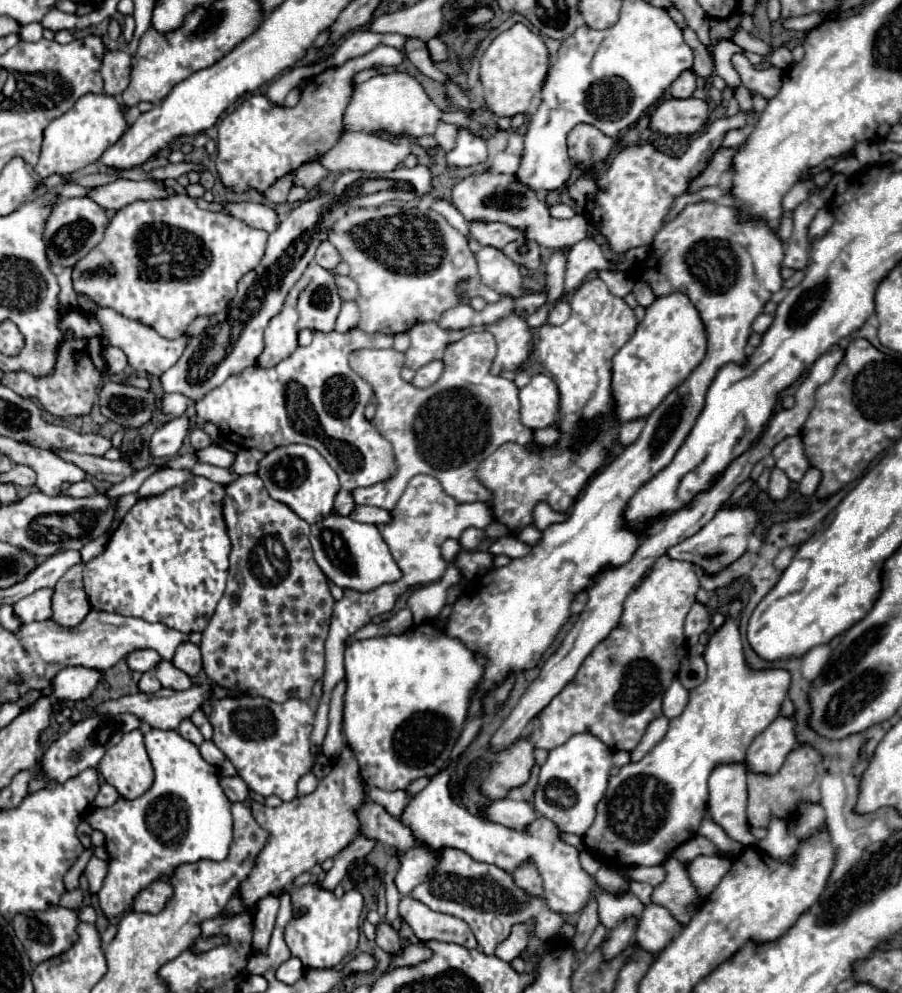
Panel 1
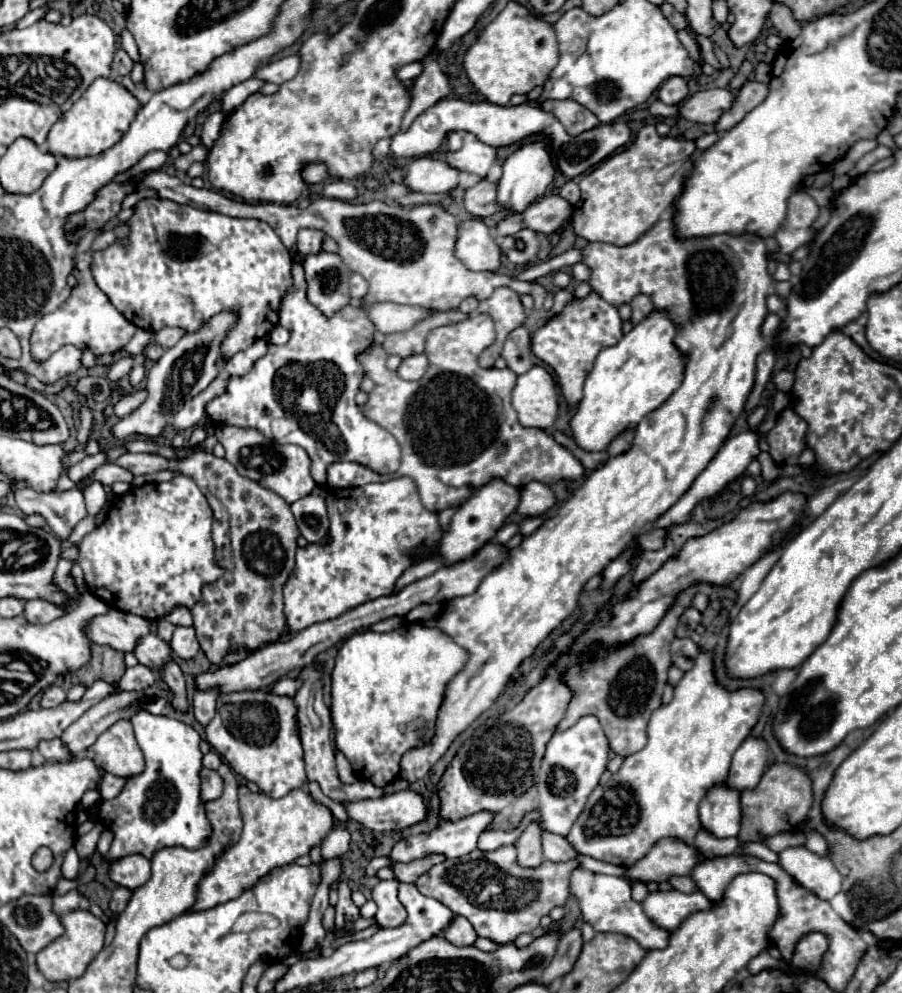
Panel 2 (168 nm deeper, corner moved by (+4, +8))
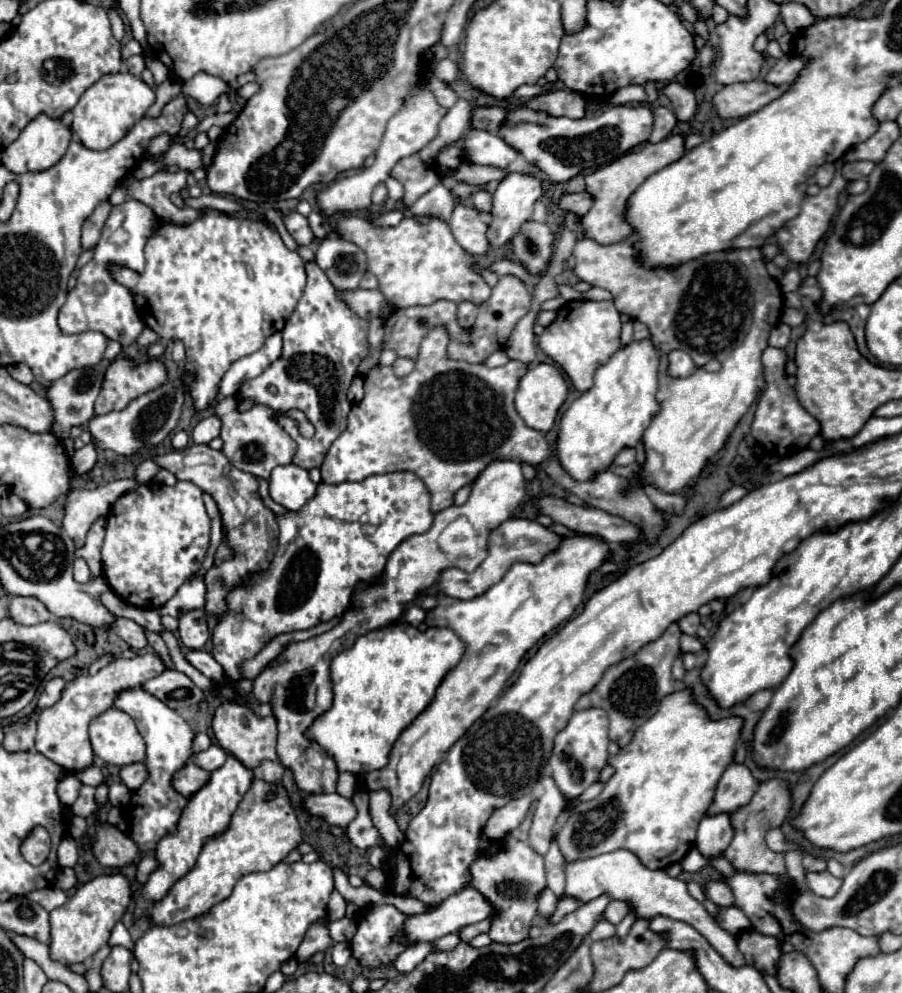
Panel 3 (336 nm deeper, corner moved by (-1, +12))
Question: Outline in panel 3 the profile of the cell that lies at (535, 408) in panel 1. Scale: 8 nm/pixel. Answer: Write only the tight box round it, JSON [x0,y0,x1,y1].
[515,363,567,433]

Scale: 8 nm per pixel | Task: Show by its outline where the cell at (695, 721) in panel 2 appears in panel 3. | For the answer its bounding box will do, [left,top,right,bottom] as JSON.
[557,691,743,869]

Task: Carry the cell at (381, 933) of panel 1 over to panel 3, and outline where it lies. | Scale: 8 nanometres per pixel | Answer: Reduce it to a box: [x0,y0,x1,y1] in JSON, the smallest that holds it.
[329,917,355,943]

